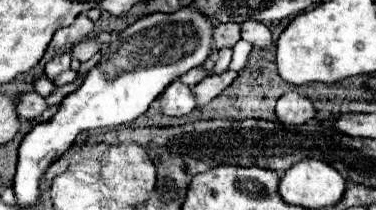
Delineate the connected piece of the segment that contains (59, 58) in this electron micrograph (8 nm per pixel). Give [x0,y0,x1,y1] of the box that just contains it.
[45,53,71,81]

